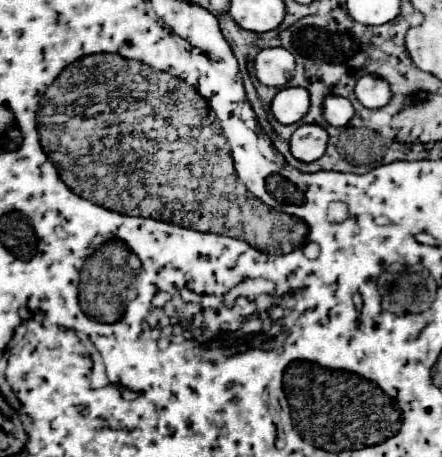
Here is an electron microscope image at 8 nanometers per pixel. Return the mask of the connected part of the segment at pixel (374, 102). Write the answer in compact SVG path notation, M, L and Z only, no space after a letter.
M366 74L358 80L354 94L360 100L360 104L366 108L382 108L392 98L388 82L378 76L372 76L372 74Z

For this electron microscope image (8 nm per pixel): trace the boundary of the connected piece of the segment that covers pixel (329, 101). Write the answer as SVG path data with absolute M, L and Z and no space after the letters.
M326 96L326 100L322 102L322 116L330 126L346 126L354 116L354 108L350 100L342 96Z

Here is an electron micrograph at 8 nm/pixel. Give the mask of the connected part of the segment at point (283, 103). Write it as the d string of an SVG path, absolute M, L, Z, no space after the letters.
M282 88L272 100L272 114L280 124L294 124L304 118L310 108L310 96L304 88Z

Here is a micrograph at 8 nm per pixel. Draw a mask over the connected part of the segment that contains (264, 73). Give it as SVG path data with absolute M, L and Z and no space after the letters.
M264 48L254 60L256 78L266 86L286 86L294 74L294 56L284 48Z

